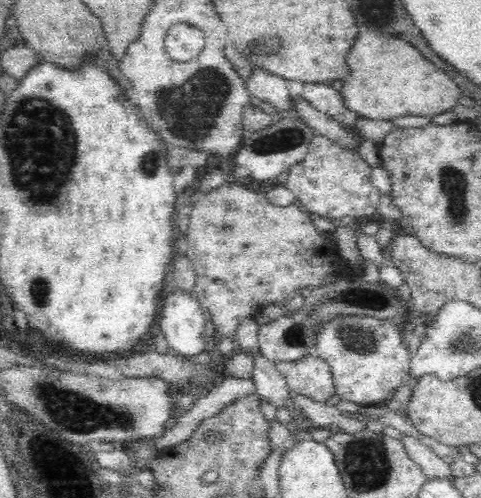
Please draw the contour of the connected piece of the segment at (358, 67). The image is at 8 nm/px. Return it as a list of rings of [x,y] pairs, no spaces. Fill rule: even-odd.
[[[362,32],[356,38],[356,44],[351,46],[352,50],[346,56],[347,68],[352,70],[352,76],[344,82],[341,88],[343,104],[354,112],[357,117],[371,118],[372,120],[390,120],[398,116],[424,115],[436,116],[442,112],[448,112],[458,104],[463,94],[458,84],[440,68],[436,68],[430,60],[424,58],[420,50],[416,50],[410,42],[402,38],[392,38],[388,34],[378,32]]]

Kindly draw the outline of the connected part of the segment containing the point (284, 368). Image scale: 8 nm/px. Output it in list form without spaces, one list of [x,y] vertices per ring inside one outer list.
[[[306,356],[298,361],[275,364],[292,393],[316,402],[334,403],[336,386],[330,365],[319,356]]]

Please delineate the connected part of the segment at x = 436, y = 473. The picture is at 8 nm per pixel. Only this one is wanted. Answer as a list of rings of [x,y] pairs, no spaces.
[[[402,435],[399,441],[405,446],[409,458],[421,466],[424,474],[428,480],[440,479],[453,479],[450,465],[446,463],[443,458],[438,457],[432,448],[423,444],[418,438],[412,436]]]

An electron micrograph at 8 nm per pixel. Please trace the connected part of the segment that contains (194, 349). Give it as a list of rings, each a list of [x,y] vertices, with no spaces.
[[[166,289],[163,301],[157,323],[162,341],[183,358],[204,352],[208,341],[204,333],[206,312],[197,297],[184,290]]]

